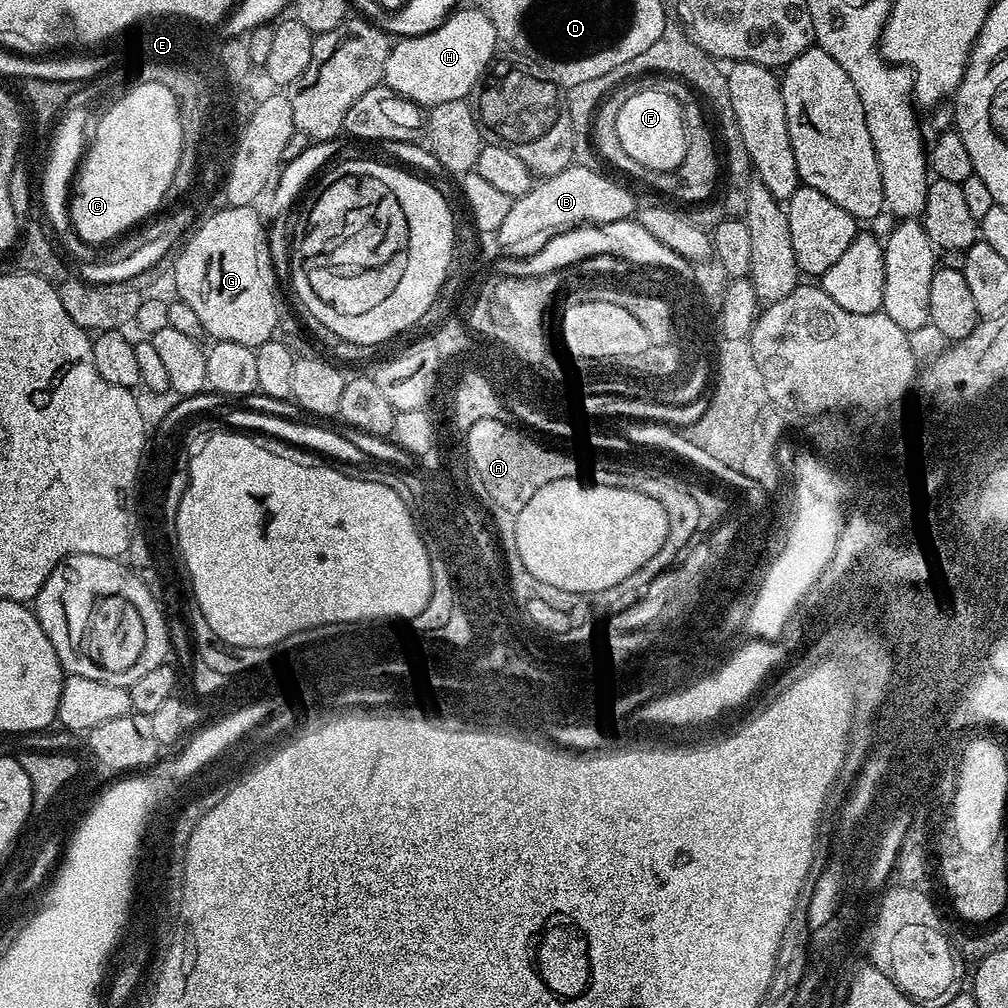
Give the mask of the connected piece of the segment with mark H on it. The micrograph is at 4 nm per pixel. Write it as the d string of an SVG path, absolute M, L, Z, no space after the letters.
M475 6L457 7L433 32L396 41L388 49L383 83L391 92L421 106L465 99L493 63L498 45L490 18Z

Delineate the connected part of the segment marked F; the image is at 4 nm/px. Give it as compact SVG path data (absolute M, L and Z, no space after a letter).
M642 90L622 104L622 110L618 110L617 120L618 142L622 142L622 150L634 158L642 166L646 166L655 172L673 172L686 158L686 142L688 141L688 129L684 126L684 111L680 108L679 102L662 94L657 90Z

